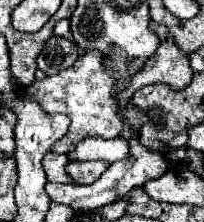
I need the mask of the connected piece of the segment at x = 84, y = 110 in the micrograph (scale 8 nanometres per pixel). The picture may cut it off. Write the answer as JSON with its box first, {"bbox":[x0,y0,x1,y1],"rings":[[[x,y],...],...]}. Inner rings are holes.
{"bbox":[23,50,121,154],"rings":[[[85,50],[71,68],[47,76],[43,80],[35,80],[31,86],[27,86],[27,90],[23,90],[23,98],[31,98],[43,110],[61,112],[71,120],[67,134],[59,142],[55,142],[55,146],[51,146],[51,152],[69,154],[87,136],[97,134],[109,140],[119,134],[121,122],[117,118],[117,98],[113,92],[115,76],[113,70],[107,70],[103,62],[105,62],[103,54],[99,54],[97,50]]]}

